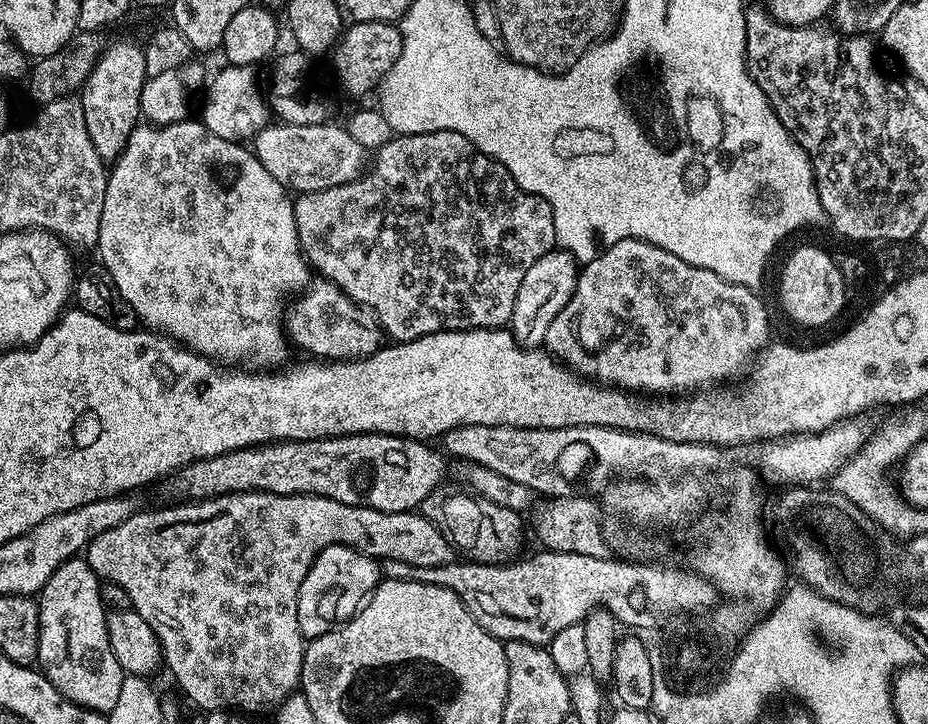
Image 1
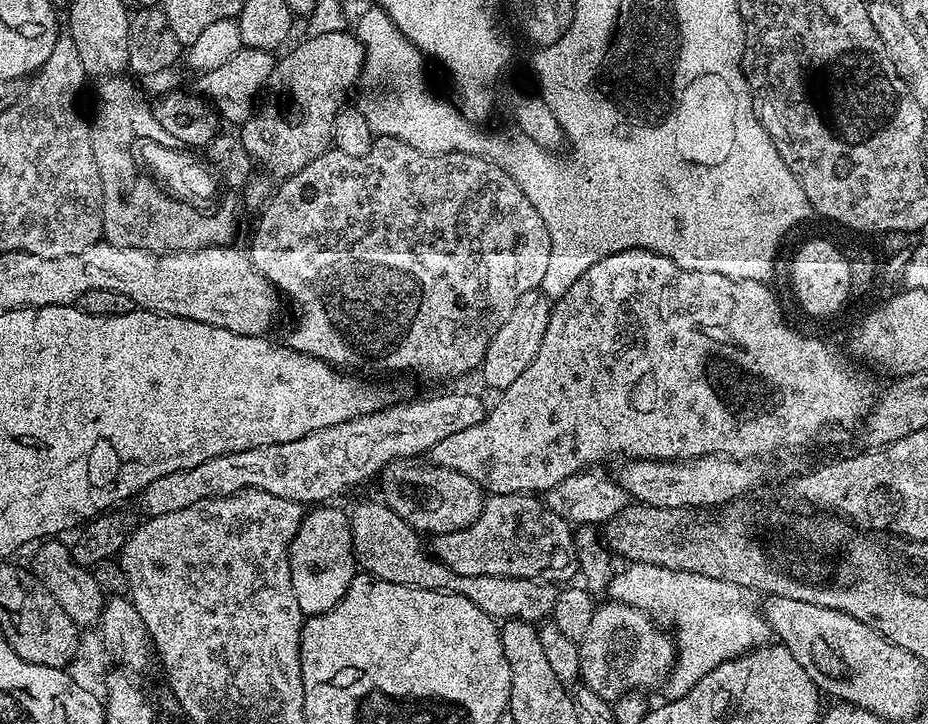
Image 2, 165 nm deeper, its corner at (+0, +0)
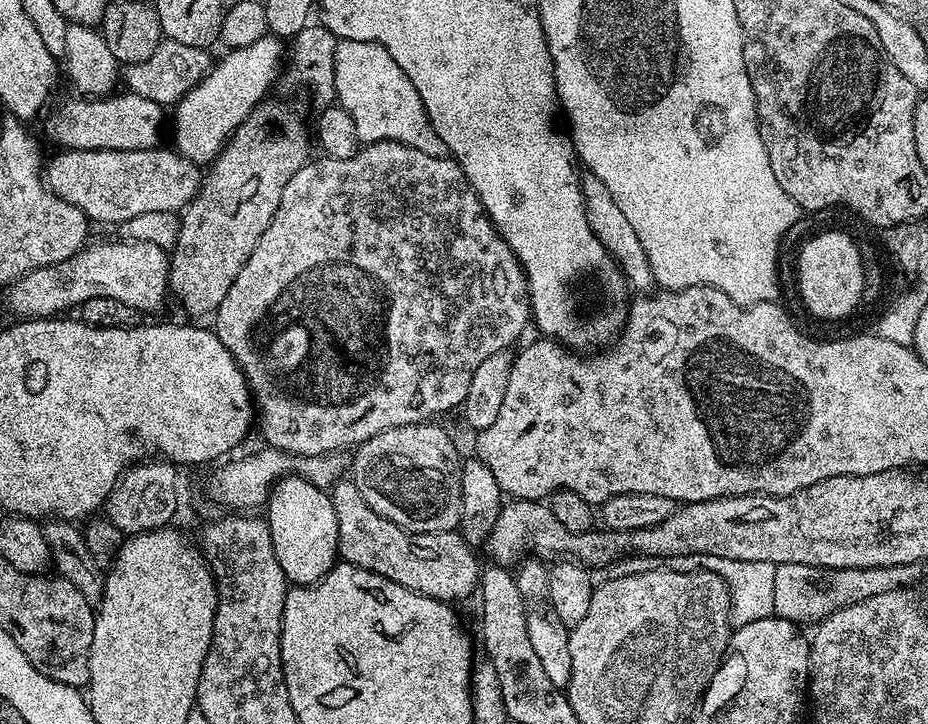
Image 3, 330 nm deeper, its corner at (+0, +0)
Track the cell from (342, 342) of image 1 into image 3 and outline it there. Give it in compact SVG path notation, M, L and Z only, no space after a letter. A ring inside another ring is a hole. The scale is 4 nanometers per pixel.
M118 238L113 244L96 244L85 246L79 252L73 254L68 260L57 264L51 264L45 268L35 268L33 272L27 272L18 280L13 280L7 285L8 308L12 312L18 312L22 318L52 318L66 308L75 309L85 304L90 298L105 296L106 298L118 298L118 302L126 302L137 314L144 312L156 312L164 304L164 299L169 299L168 265L170 256L165 249L148 241Z

